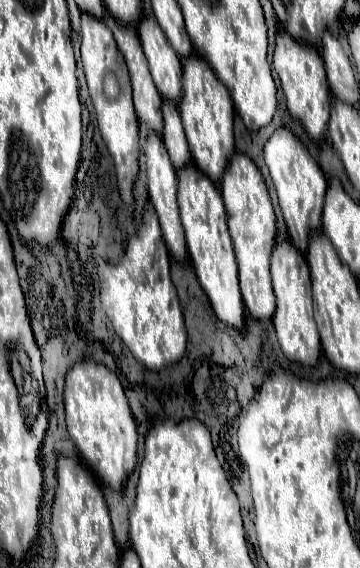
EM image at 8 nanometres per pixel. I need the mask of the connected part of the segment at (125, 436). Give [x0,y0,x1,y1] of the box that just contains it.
[66,359,136,489]

